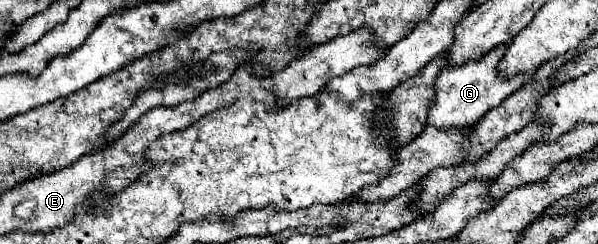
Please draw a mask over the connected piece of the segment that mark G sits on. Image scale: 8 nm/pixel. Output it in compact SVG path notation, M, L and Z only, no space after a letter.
M497 46L495 50L491 50L491 54L487 54L485 58L479 60L471 60L465 62L463 66L447 66L437 82L435 82L435 104L429 110L429 118L427 124L437 126L441 130L447 128L463 128L463 126L473 126L479 122L479 118L483 118L483 114L487 114L487 110L499 106L499 102L503 102L503 98L511 96L515 90L519 90L519 86L523 86L523 82L531 80L531 74L535 74L535 70L521 72L513 78L505 78L499 72L499 62L505 56L507 46Z

